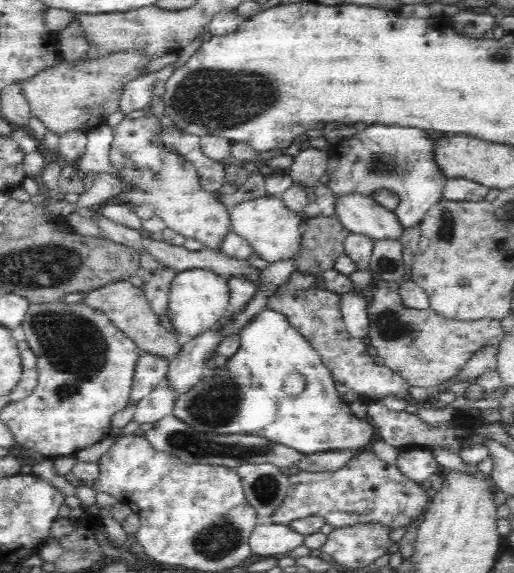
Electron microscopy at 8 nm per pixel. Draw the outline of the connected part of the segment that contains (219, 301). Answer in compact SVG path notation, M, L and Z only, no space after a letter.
M189 269L178 272L173 277L168 296L167 316L180 339L192 339L213 328L223 316L229 300L230 290L225 277L205 269Z

